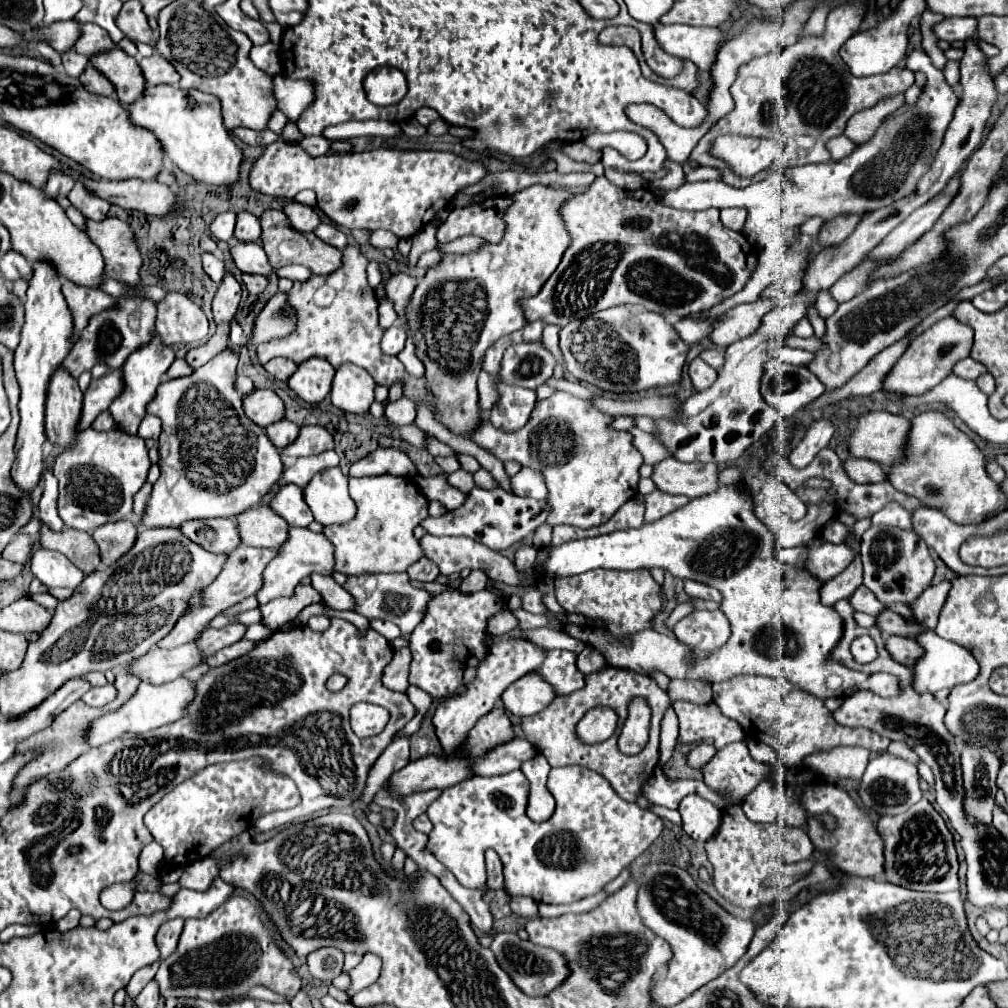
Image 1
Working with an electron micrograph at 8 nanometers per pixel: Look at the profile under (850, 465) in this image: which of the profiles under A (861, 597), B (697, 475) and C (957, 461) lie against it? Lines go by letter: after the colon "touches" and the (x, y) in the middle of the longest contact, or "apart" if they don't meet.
A: apart
B: apart
C: touches (885, 471)

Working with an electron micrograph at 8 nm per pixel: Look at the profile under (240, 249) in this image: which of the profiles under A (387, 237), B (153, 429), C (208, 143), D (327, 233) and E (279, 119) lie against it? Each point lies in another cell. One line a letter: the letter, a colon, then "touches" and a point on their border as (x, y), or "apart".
A: apart
B: apart
C: apart
D: apart
E: apart

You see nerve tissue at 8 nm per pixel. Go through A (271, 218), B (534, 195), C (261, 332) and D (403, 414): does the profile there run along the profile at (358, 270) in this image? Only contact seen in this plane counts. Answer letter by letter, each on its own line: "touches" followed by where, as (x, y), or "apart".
A: touches (335, 270)
B: touches (429, 391)
C: touches (295, 323)
D: touches (409, 398)

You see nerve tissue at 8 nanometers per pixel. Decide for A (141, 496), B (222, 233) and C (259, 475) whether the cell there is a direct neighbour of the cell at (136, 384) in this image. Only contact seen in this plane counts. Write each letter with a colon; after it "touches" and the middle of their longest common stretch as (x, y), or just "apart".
A: apart
B: apart
C: touches (154, 395)

